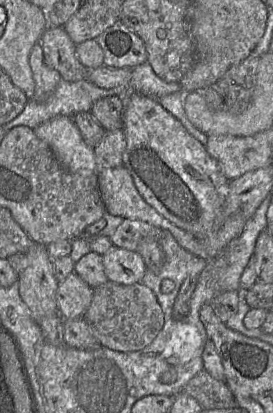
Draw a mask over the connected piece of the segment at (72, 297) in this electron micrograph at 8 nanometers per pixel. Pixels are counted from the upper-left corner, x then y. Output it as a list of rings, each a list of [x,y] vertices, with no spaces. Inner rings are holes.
[[[72,272],[59,282],[57,310],[64,320],[84,317],[90,307],[94,289]]]

